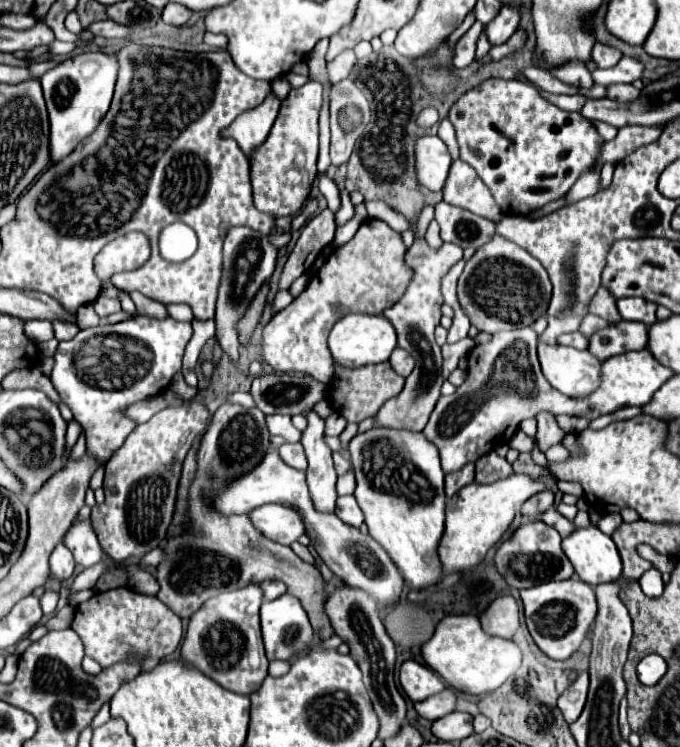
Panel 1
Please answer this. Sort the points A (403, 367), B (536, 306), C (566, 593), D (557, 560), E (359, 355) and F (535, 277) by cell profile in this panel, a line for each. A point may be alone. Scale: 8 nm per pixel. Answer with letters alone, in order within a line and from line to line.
A
B F
C
D
E

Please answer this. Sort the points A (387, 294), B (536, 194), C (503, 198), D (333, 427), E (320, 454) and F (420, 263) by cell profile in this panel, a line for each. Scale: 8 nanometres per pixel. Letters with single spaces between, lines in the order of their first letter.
A
B C
D
E
F

